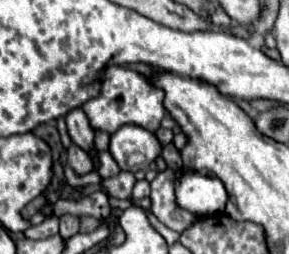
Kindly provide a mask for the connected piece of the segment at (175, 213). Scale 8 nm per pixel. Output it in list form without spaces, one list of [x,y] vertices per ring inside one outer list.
[[[165,169],[159,171],[157,177],[151,181],[151,213],[169,229],[181,233],[185,231],[189,225],[193,225],[197,221],[197,217],[193,213],[189,213],[187,209],[181,209],[175,203],[175,171],[173,169]]]

